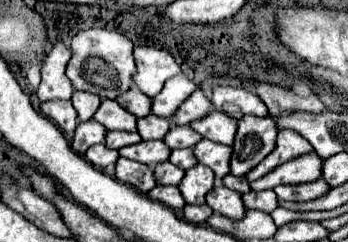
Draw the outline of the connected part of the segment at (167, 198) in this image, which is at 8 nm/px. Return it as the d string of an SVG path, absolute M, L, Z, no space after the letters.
M155 186L151 192L147 192L147 196L151 196L153 200L157 200L173 210L181 210L185 206L185 200L177 186Z

